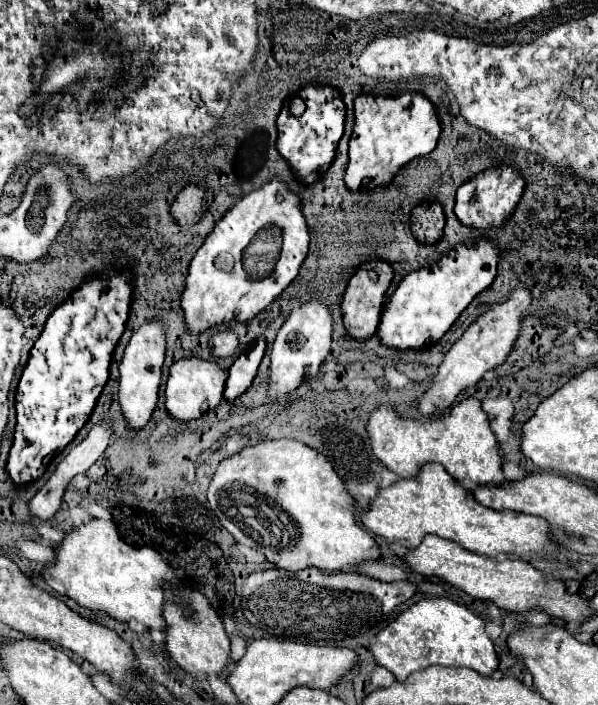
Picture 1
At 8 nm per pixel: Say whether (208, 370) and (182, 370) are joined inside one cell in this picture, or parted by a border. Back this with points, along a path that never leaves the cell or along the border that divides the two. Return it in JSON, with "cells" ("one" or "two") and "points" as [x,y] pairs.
{"cells":"one","points":[[194,371]]}

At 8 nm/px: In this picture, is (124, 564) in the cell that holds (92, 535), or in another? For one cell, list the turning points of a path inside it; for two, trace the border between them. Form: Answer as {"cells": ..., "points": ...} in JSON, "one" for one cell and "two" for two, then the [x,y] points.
{"cells":"one","points":[[112,548]]}

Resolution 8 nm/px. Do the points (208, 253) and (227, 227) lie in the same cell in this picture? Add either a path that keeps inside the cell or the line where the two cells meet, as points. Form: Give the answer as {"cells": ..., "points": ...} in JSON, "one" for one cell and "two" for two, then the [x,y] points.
{"cells":"one","points":[[209,253]]}

